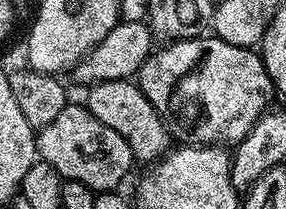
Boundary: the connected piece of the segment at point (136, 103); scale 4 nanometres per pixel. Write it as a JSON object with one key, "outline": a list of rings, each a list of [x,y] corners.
{"outline":[[[131,79],[101,81],[90,84],[86,91],[85,106],[87,110],[93,113],[93,117],[97,117],[97,121],[105,121],[105,125],[109,125],[109,129],[117,129],[117,133],[121,133],[121,137],[125,137],[132,156],[138,162],[140,159],[143,165],[150,165],[167,154],[169,150],[167,125],[157,113],[157,109],[153,109],[153,105],[149,105],[138,82]]]}

